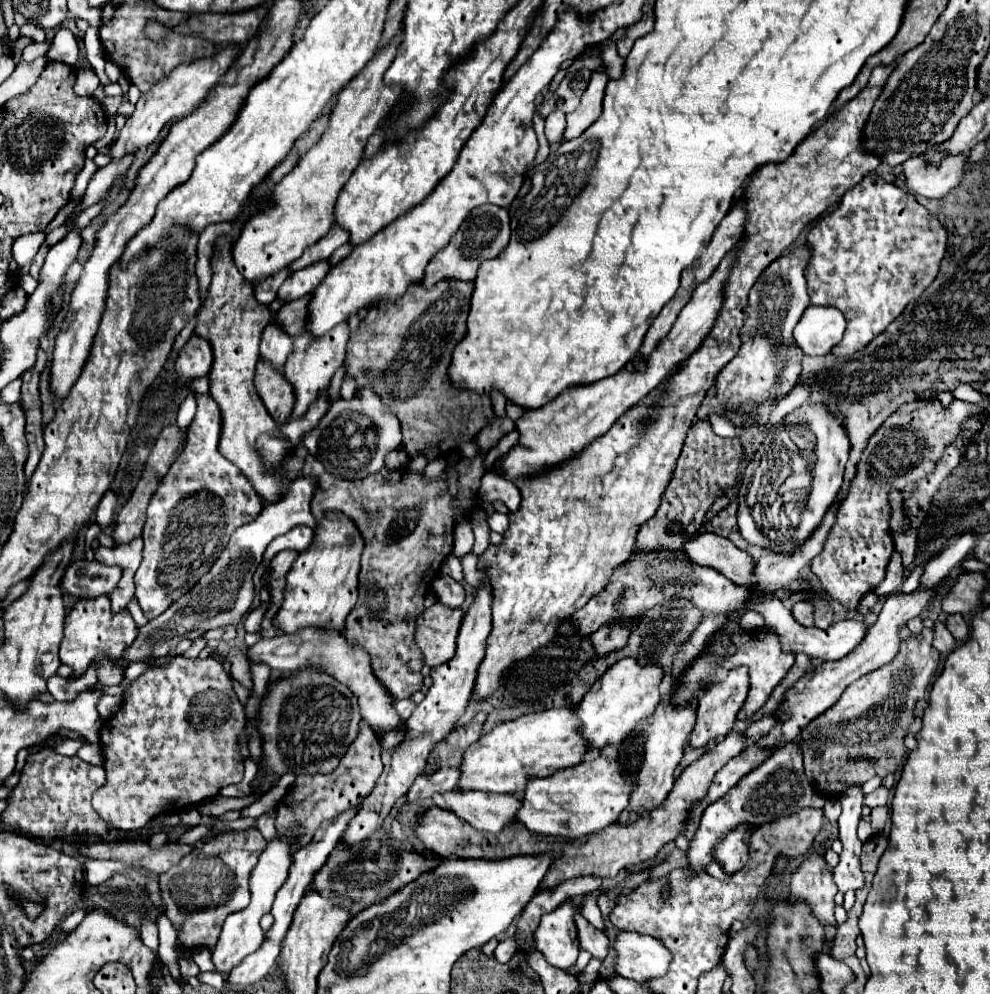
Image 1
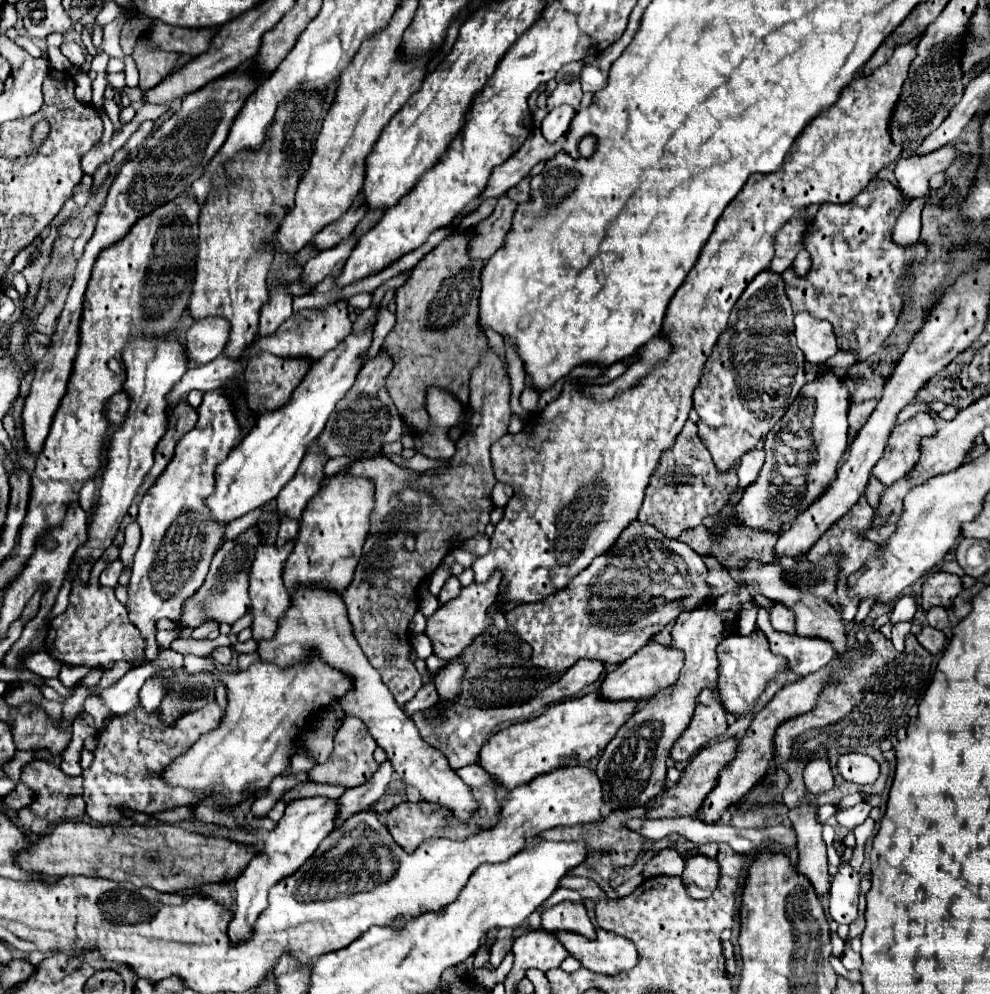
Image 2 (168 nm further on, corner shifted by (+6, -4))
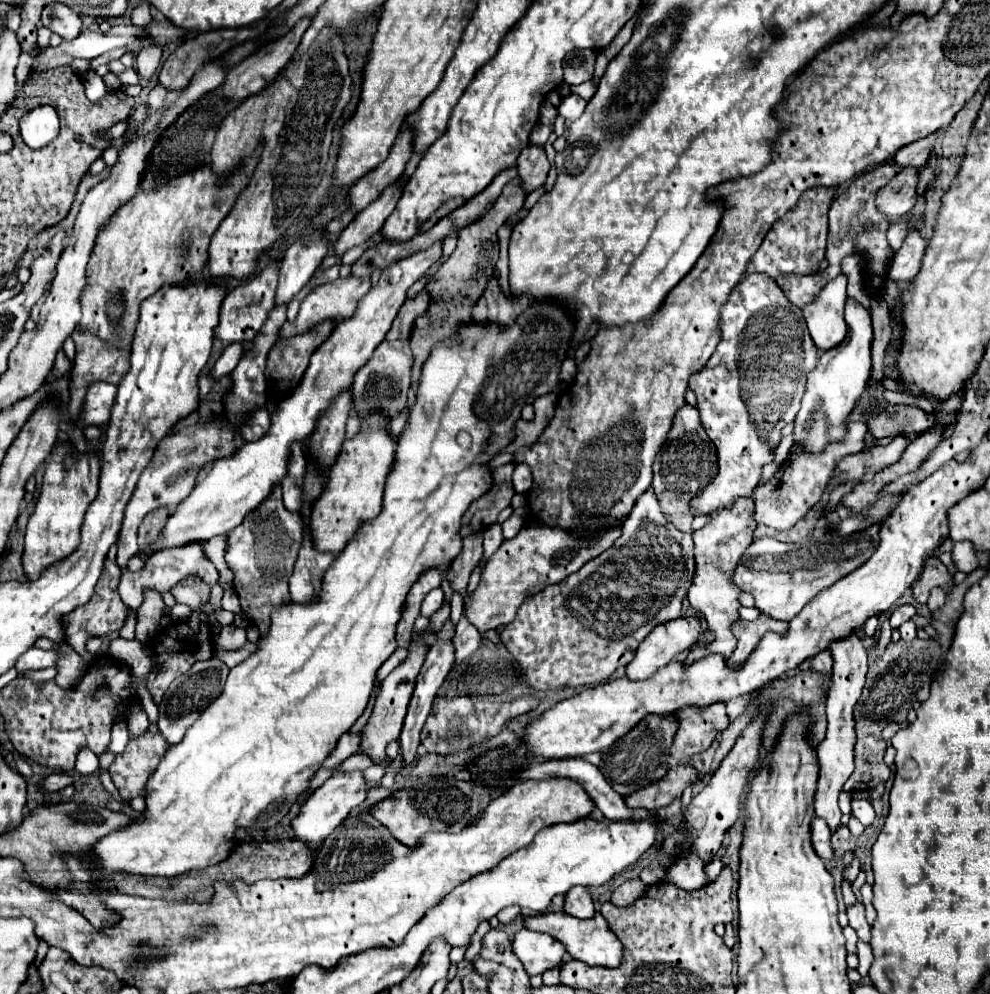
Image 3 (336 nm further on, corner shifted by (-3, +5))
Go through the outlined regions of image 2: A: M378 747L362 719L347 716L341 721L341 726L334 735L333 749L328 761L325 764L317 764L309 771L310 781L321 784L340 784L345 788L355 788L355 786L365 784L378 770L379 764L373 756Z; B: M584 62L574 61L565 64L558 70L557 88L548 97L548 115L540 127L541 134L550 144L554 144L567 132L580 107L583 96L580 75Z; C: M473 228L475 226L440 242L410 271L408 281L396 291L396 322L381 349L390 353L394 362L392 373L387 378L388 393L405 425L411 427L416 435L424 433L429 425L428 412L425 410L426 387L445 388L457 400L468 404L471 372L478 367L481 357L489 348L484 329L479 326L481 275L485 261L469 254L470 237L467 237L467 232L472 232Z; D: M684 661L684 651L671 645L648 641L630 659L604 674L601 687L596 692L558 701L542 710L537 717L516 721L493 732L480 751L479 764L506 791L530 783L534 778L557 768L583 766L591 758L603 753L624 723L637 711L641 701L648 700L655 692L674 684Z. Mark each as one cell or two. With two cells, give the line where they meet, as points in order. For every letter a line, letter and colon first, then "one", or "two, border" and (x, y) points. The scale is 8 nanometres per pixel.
A: one
B: two, border (549, 110), (562, 104), (572, 105), (577, 110)
C: one
D: two, border (599, 690), (599, 693), (605, 699), (629, 698), (636, 699), (639, 702)

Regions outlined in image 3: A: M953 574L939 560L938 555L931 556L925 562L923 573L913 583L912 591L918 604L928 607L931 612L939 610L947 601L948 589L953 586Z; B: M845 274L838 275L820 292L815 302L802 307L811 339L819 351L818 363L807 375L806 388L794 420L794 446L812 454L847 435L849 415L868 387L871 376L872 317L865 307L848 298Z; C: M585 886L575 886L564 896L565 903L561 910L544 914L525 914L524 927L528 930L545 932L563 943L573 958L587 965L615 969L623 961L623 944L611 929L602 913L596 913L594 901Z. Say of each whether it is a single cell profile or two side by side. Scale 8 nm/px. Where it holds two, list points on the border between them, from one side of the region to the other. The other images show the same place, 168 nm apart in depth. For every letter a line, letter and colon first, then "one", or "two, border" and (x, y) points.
A: two, border (947, 589), (940, 586), (935, 587), (930, 592), (925, 605)
B: two, border (848, 298), (843, 308), (846, 333), (836, 346), (819, 353)
C: two, border (561, 910), (579, 918), (589, 918), (596, 914)

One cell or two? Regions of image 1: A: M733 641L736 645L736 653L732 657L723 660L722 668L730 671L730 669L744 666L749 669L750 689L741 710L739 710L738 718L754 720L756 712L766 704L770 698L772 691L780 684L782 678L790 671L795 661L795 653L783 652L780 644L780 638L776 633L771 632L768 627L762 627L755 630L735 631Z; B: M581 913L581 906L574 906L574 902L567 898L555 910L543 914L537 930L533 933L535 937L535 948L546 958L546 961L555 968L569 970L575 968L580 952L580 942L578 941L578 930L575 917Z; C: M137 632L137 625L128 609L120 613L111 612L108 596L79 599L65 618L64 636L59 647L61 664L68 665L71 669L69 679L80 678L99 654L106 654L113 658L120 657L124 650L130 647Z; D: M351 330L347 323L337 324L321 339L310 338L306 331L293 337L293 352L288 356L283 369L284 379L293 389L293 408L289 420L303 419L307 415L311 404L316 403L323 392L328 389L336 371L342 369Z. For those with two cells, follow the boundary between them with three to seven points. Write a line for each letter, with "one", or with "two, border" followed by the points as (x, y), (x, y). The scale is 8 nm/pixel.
A: one
B: one
C: one
D: one

